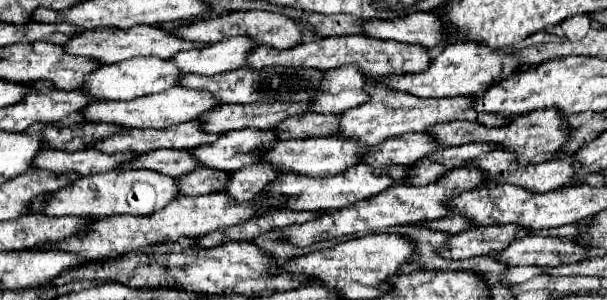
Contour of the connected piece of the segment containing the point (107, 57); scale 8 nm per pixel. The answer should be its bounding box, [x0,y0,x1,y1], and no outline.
[64,27,200,63]

